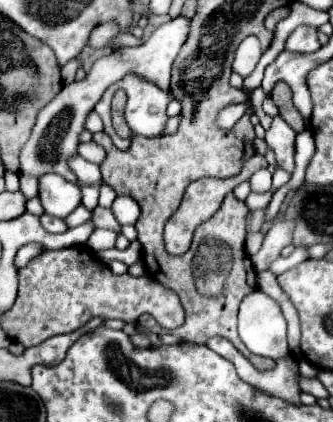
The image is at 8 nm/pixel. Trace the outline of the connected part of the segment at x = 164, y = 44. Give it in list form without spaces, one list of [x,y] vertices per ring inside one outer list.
[[[178,16],[178,18],[162,24],[142,46],[122,48],[118,52],[102,56],[100,60],[96,60],[96,64],[92,66],[90,74],[84,80],[64,86],[60,90],[60,94],[40,110],[36,126],[32,130],[32,136],[20,152],[20,172],[32,174],[32,176],[38,176],[38,178],[42,174],[56,172],[62,178],[66,178],[68,182],[76,182],[76,176],[66,166],[66,160],[76,154],[78,144],[80,144],[78,136],[84,130],[86,116],[94,108],[94,104],[102,98],[104,90],[112,82],[120,80],[124,74],[130,74],[130,72],[158,84],[164,90],[170,90],[170,66],[172,66],[174,58],[178,56],[182,44],[186,42],[188,34],[190,34],[190,22],[182,16]]]

